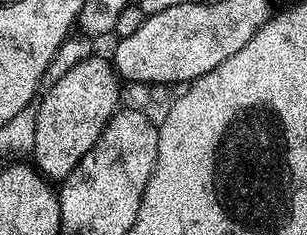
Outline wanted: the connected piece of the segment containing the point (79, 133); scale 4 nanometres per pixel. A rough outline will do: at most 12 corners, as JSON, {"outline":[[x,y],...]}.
{"outline":[[89,55],[35,106],[31,160],[63,179],[121,108],[111,60]]}

